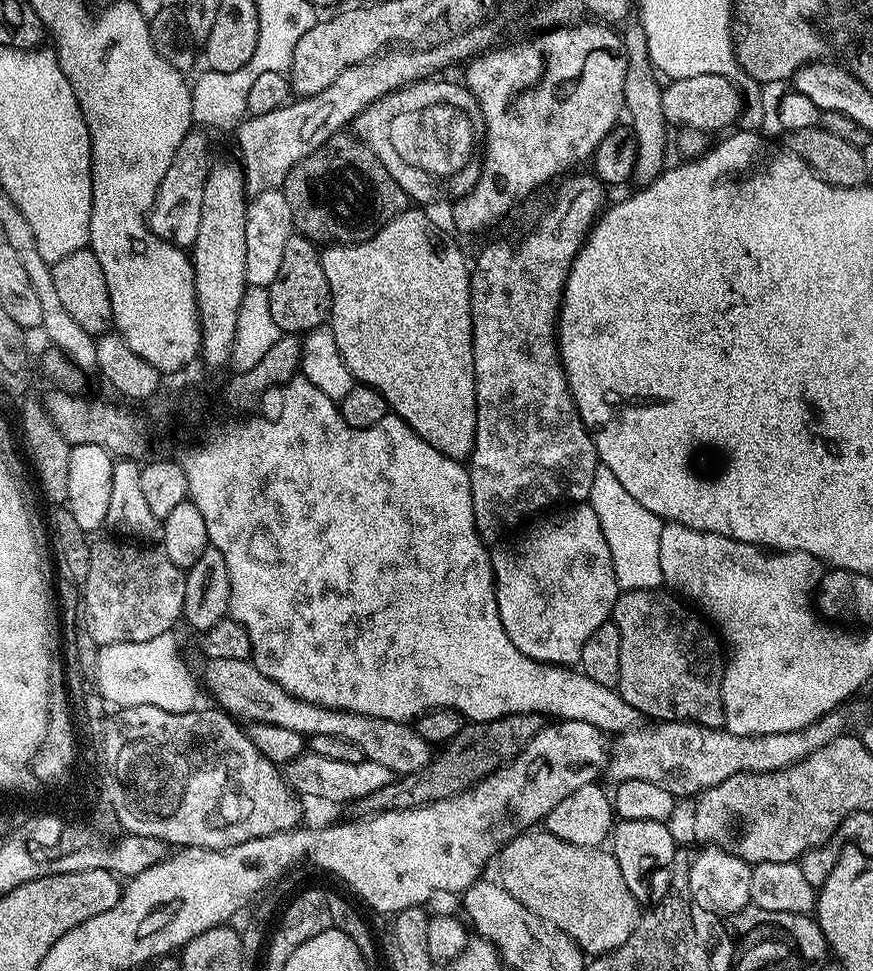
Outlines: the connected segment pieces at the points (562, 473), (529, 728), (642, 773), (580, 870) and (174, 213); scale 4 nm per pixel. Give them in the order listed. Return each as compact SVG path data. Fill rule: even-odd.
M587 175L576 176L565 182L560 193L556 196L556 201L552 204L552 209L541 218L540 225L533 230L530 236L525 238L524 242L514 252L506 244L490 244L481 252L480 257L474 260L474 267L470 272L472 277L472 289L470 290L472 349L474 350L474 374L476 375L476 433L474 434L474 446L470 457L468 477L470 478L470 494L472 495L472 509L474 510L476 529L481 540L488 546L495 545L503 537L500 535L507 528L512 528L515 524L522 523L531 512L540 512L543 508L548 508L551 504L558 503L559 500L568 500L564 502L587 501L590 486L594 486L594 470L598 463L596 447L592 437L584 429L584 423L576 409L572 392L568 389L568 379L564 374L564 367L560 365L560 349L556 339L560 301L564 298L564 287L568 281L572 264L576 260L576 255L580 253L580 248L584 245L593 224L605 207L605 185L601 184L595 175Z
M541 713L510 714L497 720L477 720L465 723L464 728L449 744L443 745L444 752L429 760L422 770L414 770L405 776L396 776L382 790L366 794L361 800L349 803L346 811L352 818L377 816L379 812L397 812L421 808L446 798L454 798L466 789L472 788L479 780L484 780L492 772L511 763L523 748L546 727Z
M843 707L816 719L808 727L801 730L787 731L786 734L772 734L760 736L736 735L725 728L704 727L688 721L663 721L657 724L645 726L634 731L619 733L610 748L609 762L606 776L617 784L622 781L648 781L663 789L670 790L673 796L695 797L706 789L724 782L726 778L740 773L766 773L776 772L778 769L788 768L792 764L805 760L815 750L829 745L832 737L840 737L844 734L843 729L848 722L848 714ZM832 719L840 728L832 729Z
M524 830L501 847L499 860L498 883L535 916L565 932L581 952L612 952L634 934L642 906L630 894L630 886L622 879L622 870L611 851L574 846L547 830Z
M193 130L182 138L182 146L174 153L174 162L170 162L170 170L166 170L166 178L162 178L152 210L146 217L148 229L155 236L185 250L191 249L194 238L198 238L198 221L202 219L202 190L206 190L210 171L207 135L207 131Z

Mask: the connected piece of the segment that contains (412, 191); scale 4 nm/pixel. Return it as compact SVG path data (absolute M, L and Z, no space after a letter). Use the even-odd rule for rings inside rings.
M424 82L409 84L406 88L399 88L396 92L391 92L388 96L383 96L381 100L375 100L369 108L362 110L354 121L355 135L359 136L364 143L374 150L376 157L390 170L390 174L402 186L404 195L411 198L417 205L428 206L432 204L442 194L453 191L449 184L432 184L422 182L422 173L418 171L418 152L420 148L416 143L416 119L424 120L428 116L428 108L436 112L440 104L432 100L436 92Z

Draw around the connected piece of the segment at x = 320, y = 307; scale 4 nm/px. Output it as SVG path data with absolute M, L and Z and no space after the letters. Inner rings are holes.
M294 234L286 238L278 278L274 278L274 282L267 288L270 298L270 318L278 322L281 333L307 334L312 329L321 327L329 319L332 295L326 282L326 273L322 270L320 253L321 249L304 236Z

